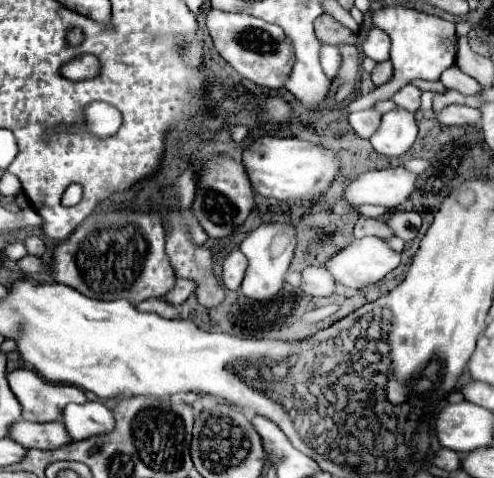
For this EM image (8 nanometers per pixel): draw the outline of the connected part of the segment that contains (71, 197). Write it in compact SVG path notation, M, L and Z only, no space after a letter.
M72 183L72 185L64 191L62 203L64 203L64 205L76 205L80 199L82 199L82 187L80 187L78 183Z

